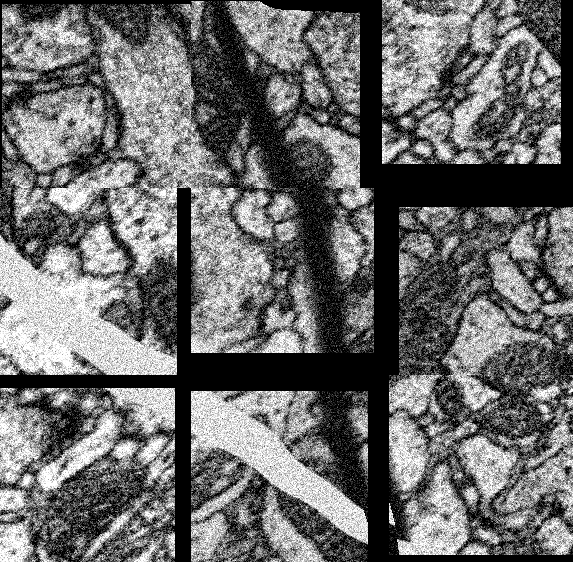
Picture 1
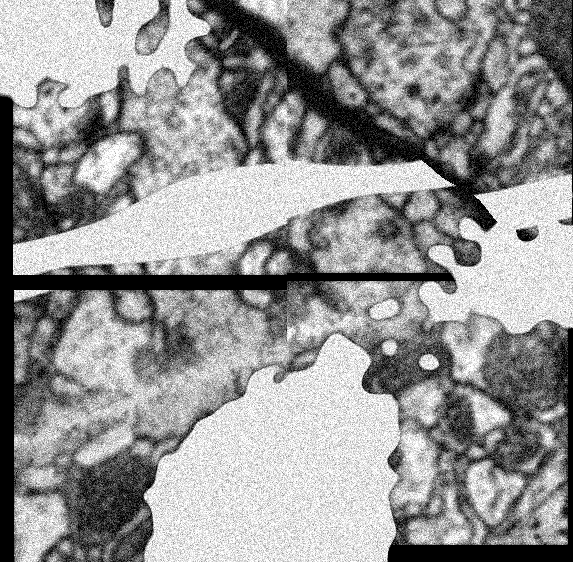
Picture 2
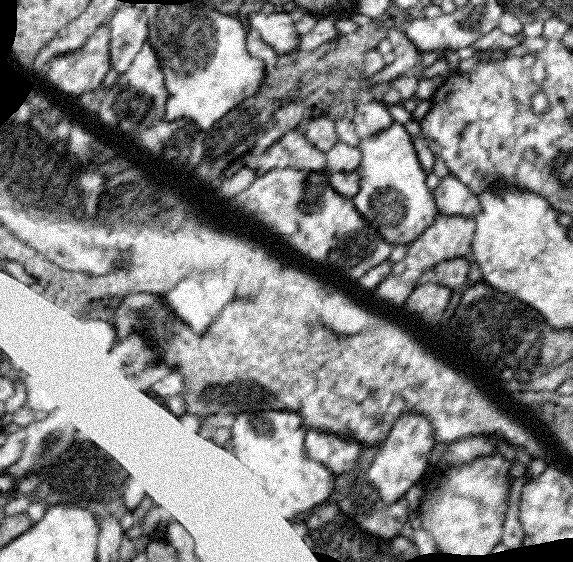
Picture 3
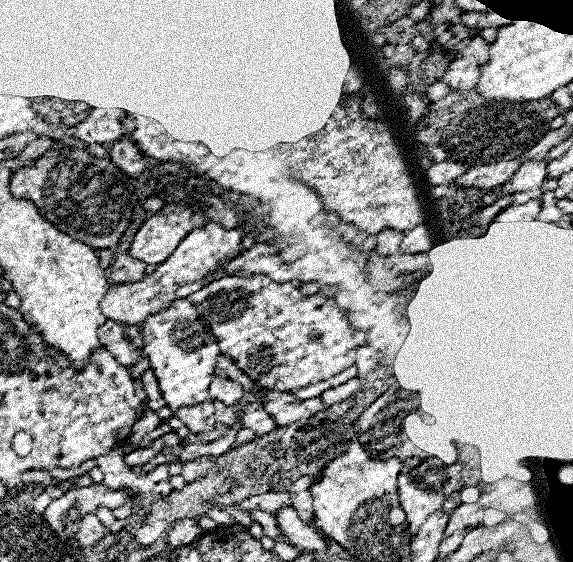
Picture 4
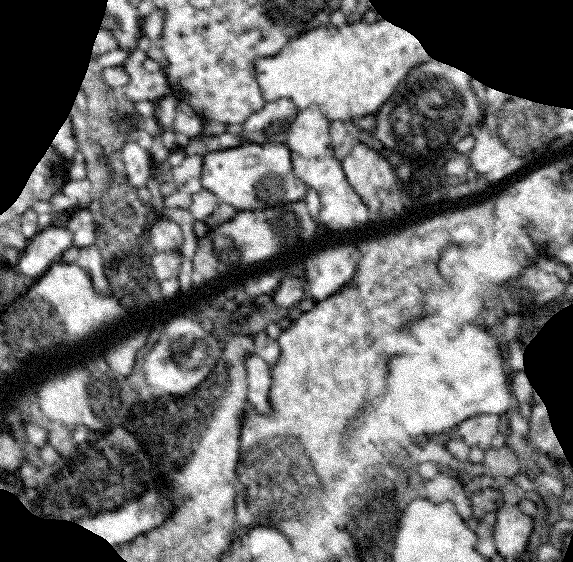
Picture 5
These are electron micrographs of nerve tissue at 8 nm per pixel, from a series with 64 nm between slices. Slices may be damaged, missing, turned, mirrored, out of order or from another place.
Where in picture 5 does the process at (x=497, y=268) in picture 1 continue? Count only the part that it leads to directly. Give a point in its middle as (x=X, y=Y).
(x=38, y=256)

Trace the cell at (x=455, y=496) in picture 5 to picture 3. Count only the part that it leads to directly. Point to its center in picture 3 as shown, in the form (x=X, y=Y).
(x=107, y=542)

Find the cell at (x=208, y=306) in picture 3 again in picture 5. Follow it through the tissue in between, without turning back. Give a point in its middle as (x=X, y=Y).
(x=260, y=380)

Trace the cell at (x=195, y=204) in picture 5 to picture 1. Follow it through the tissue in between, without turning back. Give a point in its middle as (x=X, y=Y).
(x=353, y=195)

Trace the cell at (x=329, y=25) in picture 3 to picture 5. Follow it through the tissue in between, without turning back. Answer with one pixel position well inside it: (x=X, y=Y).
(x=82, y=227)

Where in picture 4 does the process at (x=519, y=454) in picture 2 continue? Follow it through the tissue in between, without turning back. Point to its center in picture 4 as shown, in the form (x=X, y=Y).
(x=425, y=545)

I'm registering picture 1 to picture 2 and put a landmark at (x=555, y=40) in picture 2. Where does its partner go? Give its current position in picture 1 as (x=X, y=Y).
(x=546, y=13)

